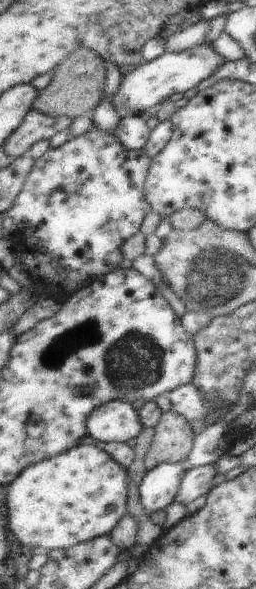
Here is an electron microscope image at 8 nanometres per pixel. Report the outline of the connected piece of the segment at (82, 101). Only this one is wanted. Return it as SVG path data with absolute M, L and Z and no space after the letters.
M79 48L59 66L50 85L41 91L34 109L53 117L71 116L76 120L79 116L95 112L105 99L107 85L107 63L105 59L90 48Z

